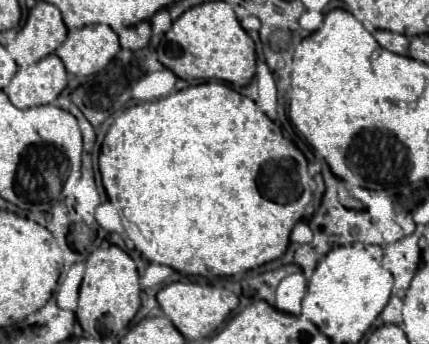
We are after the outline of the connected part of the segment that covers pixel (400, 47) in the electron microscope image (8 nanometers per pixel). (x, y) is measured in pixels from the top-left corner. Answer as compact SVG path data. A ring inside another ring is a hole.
M376 30L374 32L376 42L396 54L406 54L408 52L408 44L410 44L410 36L404 34L396 34L396 32L388 32L388 30Z

